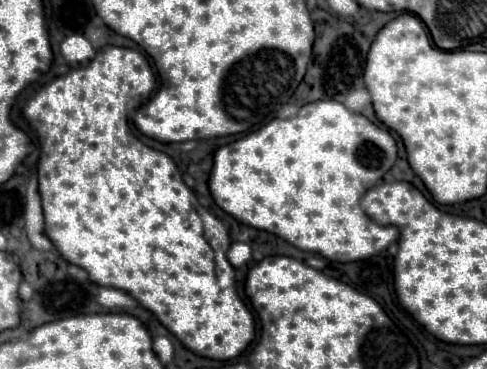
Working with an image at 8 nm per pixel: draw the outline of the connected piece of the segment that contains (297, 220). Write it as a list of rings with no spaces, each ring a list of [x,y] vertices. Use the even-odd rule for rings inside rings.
[[[313,101],[291,119],[273,119],[265,127],[237,139],[215,153],[209,189],[215,203],[237,221],[275,233],[291,245],[323,255],[329,261],[361,261],[387,249],[397,237],[393,225],[379,225],[361,207],[361,197],[397,161],[397,143],[389,129],[349,111],[339,101]]]

